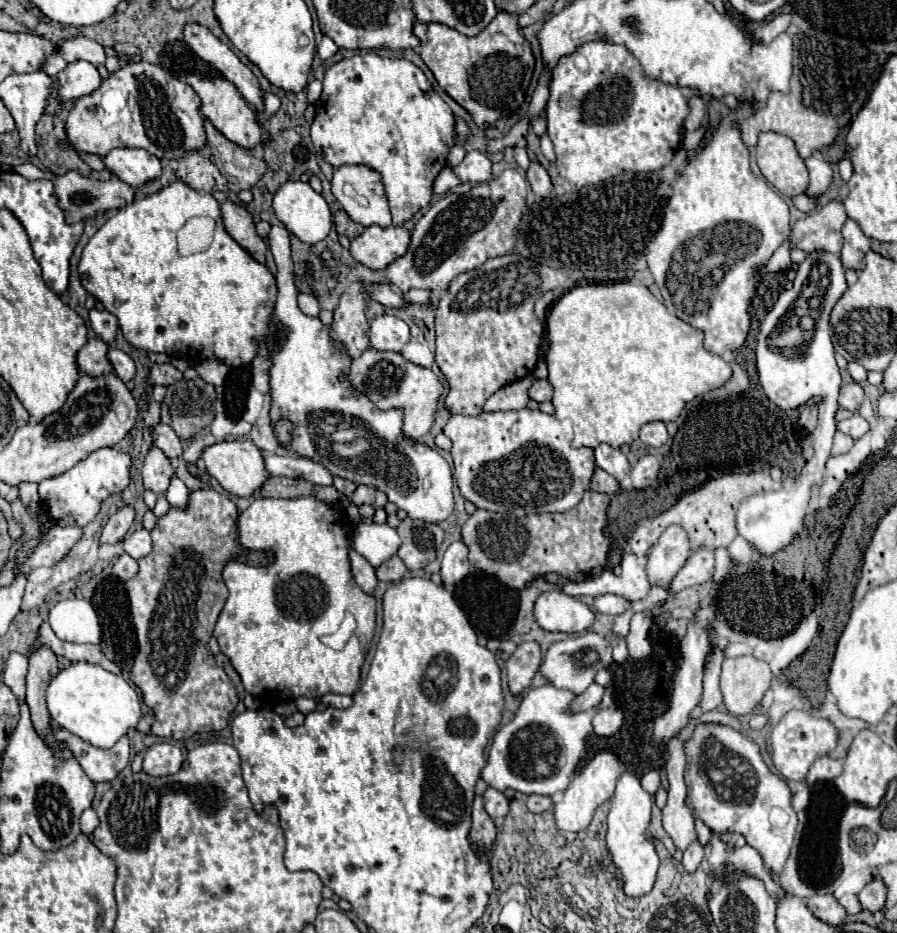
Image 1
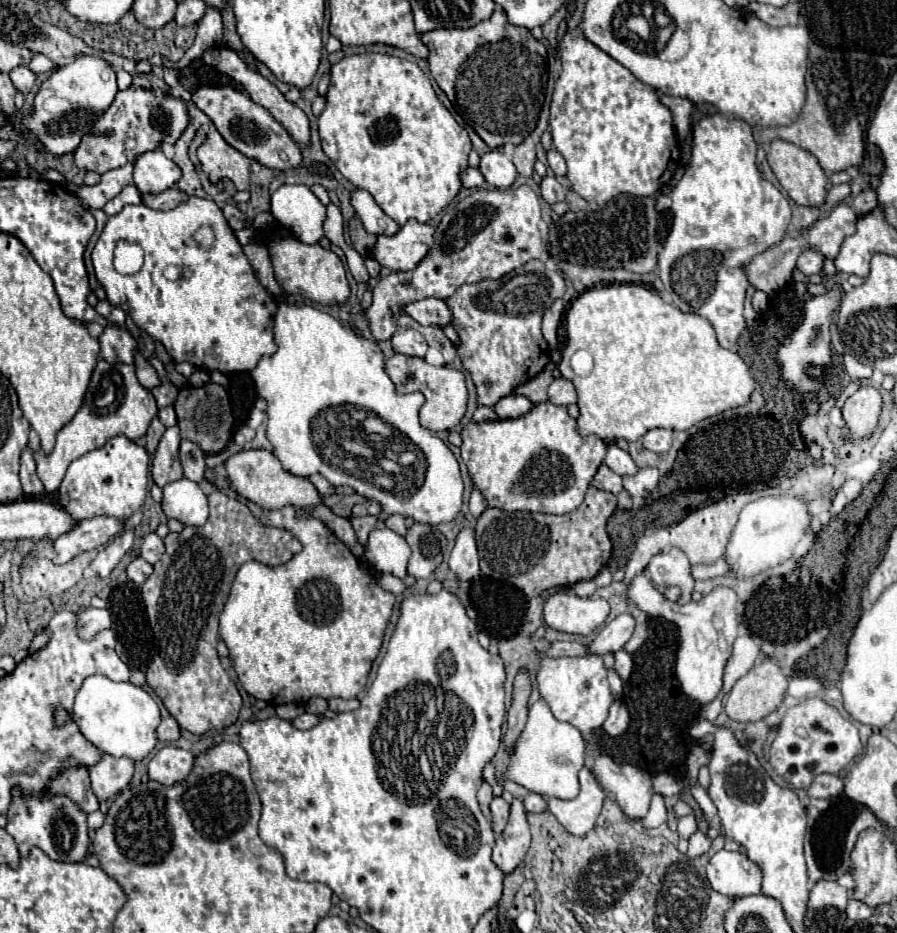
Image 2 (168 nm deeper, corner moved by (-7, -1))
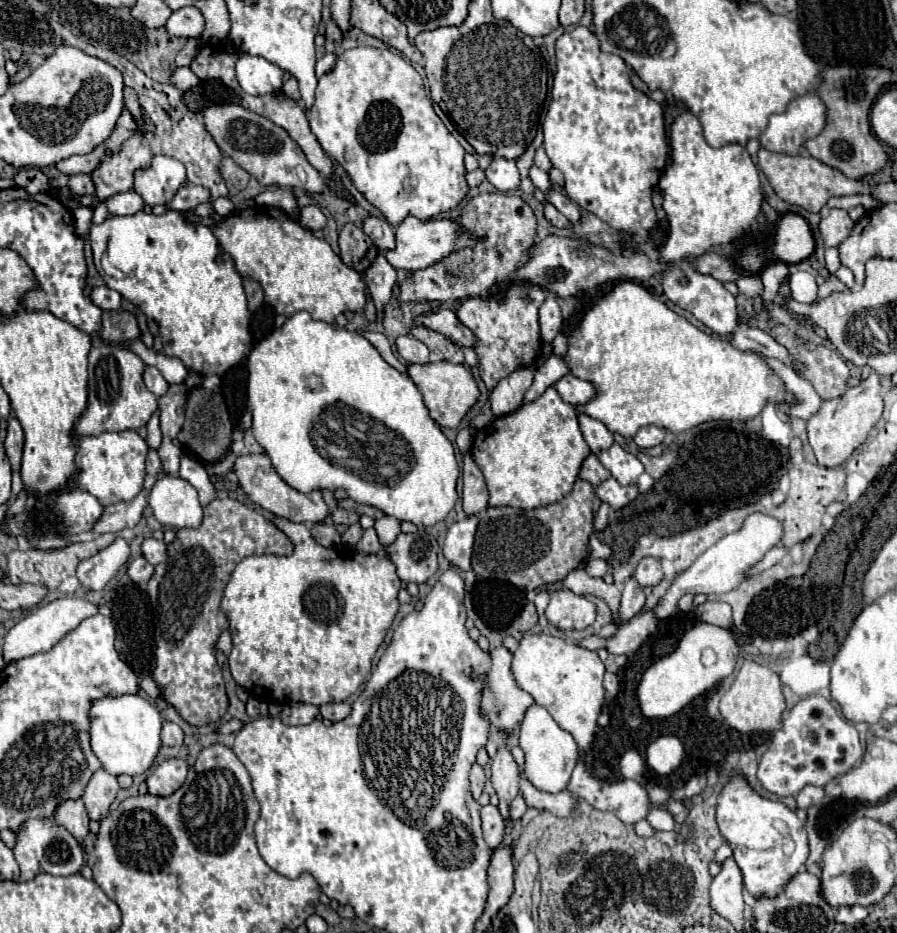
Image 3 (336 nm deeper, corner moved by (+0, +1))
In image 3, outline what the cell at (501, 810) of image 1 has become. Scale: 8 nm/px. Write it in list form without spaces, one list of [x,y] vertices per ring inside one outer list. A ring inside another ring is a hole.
[[[486,805],[482,807],[482,831],[484,839],[490,845],[490,849],[496,849],[504,839],[504,821],[500,817],[498,807]]]

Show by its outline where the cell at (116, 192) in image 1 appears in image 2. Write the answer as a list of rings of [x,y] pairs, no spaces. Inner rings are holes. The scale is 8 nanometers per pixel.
[[[171,187],[171,189],[155,194],[142,195],[142,201],[145,205],[152,209],[173,209],[179,203],[185,203],[189,199],[189,195],[185,191],[181,191],[179,187]]]

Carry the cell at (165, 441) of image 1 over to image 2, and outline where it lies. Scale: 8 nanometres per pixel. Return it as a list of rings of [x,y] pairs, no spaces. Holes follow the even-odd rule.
[[[181,441],[181,465],[183,465],[183,473],[187,479],[201,483],[205,479],[205,455],[203,451],[191,443],[191,441]]]

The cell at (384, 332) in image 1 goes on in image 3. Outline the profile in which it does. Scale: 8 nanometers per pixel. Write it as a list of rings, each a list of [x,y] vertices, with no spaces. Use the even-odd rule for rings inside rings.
[[[410,335],[398,337],[396,349],[406,363],[428,363],[428,347]]]

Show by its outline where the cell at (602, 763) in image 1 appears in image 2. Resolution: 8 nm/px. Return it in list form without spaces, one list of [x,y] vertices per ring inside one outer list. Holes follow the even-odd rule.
[[[587,767],[581,769],[579,785],[581,785],[581,791],[571,801],[547,799],[547,809],[573,835],[585,835],[587,831],[593,829],[601,813],[601,805],[605,801],[605,793],[601,785],[595,781],[591,769]]]

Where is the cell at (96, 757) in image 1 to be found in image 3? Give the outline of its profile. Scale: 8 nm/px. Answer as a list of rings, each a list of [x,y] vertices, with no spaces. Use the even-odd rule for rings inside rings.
[[[104,767],[100,771],[96,771],[96,775],[92,775],[92,779],[88,781],[82,801],[86,805],[86,811],[90,815],[90,819],[102,819],[108,815],[108,809],[112,805],[112,801],[116,799],[118,793],[118,781],[114,775],[108,775],[108,771],[104,771]]]

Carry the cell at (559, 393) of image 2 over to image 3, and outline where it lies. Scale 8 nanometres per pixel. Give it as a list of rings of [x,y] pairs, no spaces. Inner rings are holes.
[[[564,375],[562,379],[558,379],[554,383],[556,391],[560,393],[560,397],[572,405],[582,405],[586,401],[590,401],[596,395],[596,389],[592,383],[582,381],[574,375]]]

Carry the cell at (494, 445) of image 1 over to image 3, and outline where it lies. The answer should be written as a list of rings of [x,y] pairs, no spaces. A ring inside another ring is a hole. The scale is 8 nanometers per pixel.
[[[548,387],[540,399],[522,405],[514,413],[508,413],[504,417],[496,417],[492,425],[480,429],[474,435],[472,443],[472,457],[474,463],[480,467],[488,493],[490,493],[490,505],[492,507],[518,507],[518,509],[536,509],[546,507],[552,503],[558,503],[568,495],[578,479],[580,465],[590,455],[590,447],[582,437],[582,431],[578,427],[576,419],[576,407],[562,401],[562,397],[556,393],[554,387]]]

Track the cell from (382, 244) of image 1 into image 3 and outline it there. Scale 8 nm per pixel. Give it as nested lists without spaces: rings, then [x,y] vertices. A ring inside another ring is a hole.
[[[406,217],[400,227],[396,229],[396,247],[384,251],[384,257],[394,269],[426,269],[428,265],[444,259],[456,249],[474,245],[474,239],[468,235],[458,235],[458,225],[450,219],[430,219],[430,221],[418,221],[416,217]]]

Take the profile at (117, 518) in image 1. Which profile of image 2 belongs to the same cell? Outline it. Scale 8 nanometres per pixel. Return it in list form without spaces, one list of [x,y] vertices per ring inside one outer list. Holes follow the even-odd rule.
[[[123,531],[123,535],[115,537],[113,543],[109,543],[103,551],[97,553],[97,557],[91,561],[91,567],[97,571],[99,577],[109,577],[109,573],[119,565],[119,561],[125,557],[125,553],[133,547],[135,535],[133,531]]]

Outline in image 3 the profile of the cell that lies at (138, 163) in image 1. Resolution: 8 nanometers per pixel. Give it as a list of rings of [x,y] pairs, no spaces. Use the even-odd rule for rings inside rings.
[[[154,155],[150,167],[136,169],[134,191],[150,205],[168,203],[186,181],[186,169],[178,159]]]

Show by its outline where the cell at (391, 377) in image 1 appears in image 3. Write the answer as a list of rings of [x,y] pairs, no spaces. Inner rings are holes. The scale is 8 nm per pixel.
[[[412,363],[406,367],[408,377],[416,383],[420,393],[424,395],[424,405],[430,411],[430,417],[440,427],[458,427],[466,411],[476,403],[478,399],[478,387],[470,375],[470,369],[466,365],[452,365],[452,363]]]

